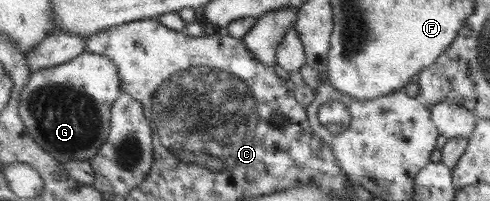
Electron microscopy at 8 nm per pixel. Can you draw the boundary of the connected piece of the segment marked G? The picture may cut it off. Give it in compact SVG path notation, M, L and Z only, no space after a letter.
M85 51L78 58L60 66L47 67L30 74L28 84L21 90L18 113L34 141L45 148L58 162L68 161L88 163L97 154L110 135L112 104L121 95L121 80L118 67L112 59Z

